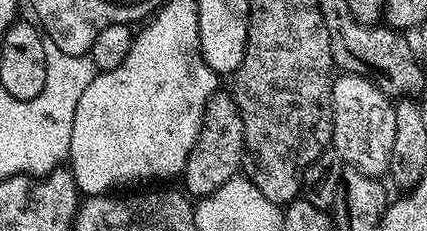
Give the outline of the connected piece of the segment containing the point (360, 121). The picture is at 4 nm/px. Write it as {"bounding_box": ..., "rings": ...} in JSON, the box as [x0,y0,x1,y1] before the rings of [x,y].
{"bounding_box":[332,74,395,177],"rings":[[[338,74],[333,80],[333,141],[332,150],[341,156],[348,166],[374,177],[381,177],[391,165],[391,149],[395,145],[395,113],[390,96],[383,94],[370,79],[362,75]]]}

